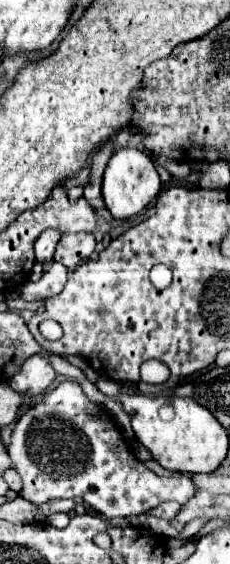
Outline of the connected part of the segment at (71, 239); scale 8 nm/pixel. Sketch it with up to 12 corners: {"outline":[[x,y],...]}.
{"outline":[[63,234],[55,260],[73,270],[95,252],[93,234]]}

